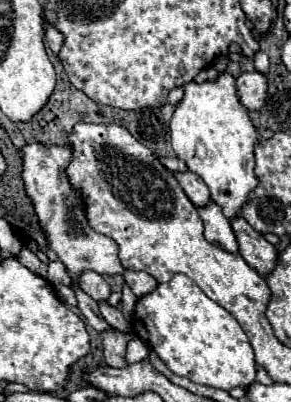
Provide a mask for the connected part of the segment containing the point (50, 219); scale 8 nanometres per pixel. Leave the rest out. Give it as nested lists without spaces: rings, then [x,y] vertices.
[[[28,143],[22,149],[22,159],[24,159],[22,179],[26,185],[26,193],[30,195],[36,215],[40,219],[40,227],[48,237],[48,247],[66,265],[68,273],[72,277],[78,277],[78,273],[90,269],[100,275],[124,275],[124,267],[118,259],[118,243],[90,229],[84,215],[84,203],[68,183],[64,169],[72,159],[70,147],[54,147],[54,145],[48,147],[42,143]]]

